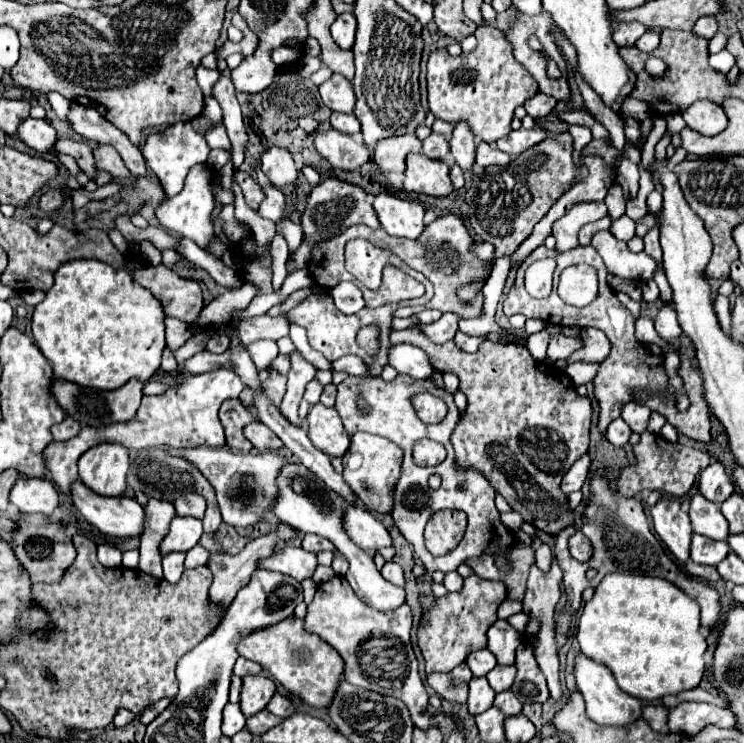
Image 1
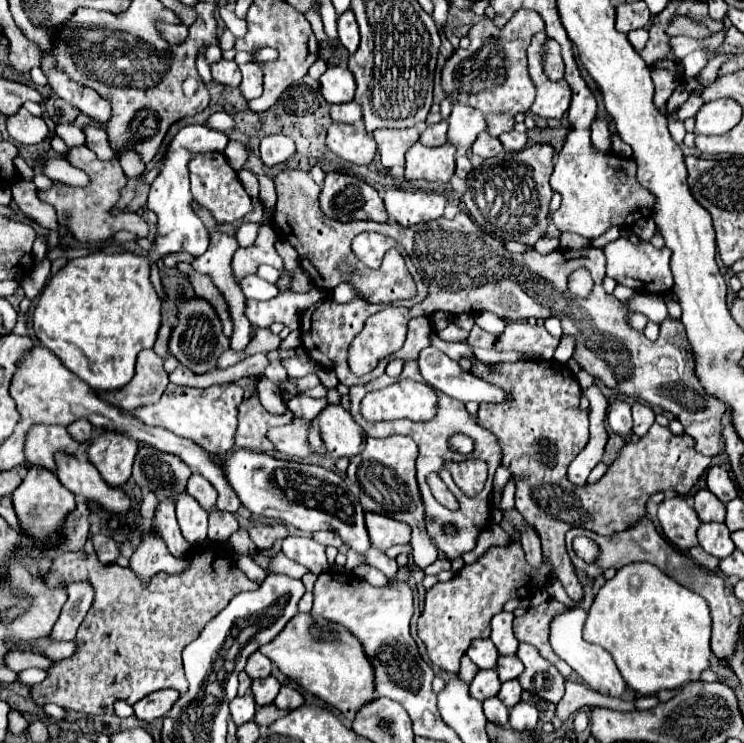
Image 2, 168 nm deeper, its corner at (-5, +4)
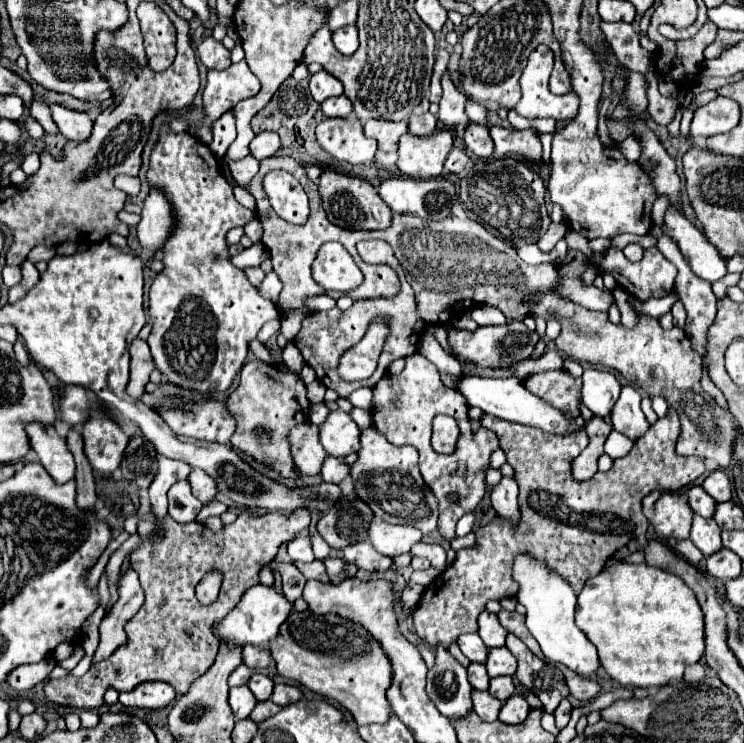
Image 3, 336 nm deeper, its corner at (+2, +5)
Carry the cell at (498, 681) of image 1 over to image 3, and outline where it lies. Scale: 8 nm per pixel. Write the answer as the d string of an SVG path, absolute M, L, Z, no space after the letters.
M491 648L485 666L487 666L487 672L491 678L513 676L517 670L517 660L507 648Z

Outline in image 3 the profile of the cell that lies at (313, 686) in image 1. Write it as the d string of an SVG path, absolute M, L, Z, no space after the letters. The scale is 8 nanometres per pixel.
M291 612L287 622L283 622L277 638L273 638L269 642L269 652L273 656L273 660L277 662L277 672L283 678L295 680L301 686L309 688L315 694L321 694L329 700L339 702L343 708L347 708L355 722L361 724L385 724L391 716L391 706L385 698L385 690L391 684L391 664L385 656L385 652L381 650L381 646L377 644L377 640L359 624L345 620L337 614L313 614L313 612Z

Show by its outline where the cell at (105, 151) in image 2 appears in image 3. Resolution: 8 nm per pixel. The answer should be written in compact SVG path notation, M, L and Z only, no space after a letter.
M53 104L51 106L53 112L53 120L59 126L59 132L67 138L67 140L75 140L75 142L85 142L91 136L93 130L93 122L85 112L75 112L63 106Z

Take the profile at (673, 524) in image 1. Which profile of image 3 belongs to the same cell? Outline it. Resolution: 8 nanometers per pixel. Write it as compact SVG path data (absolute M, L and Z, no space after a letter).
M665 492L655 502L655 516L651 520L657 536L685 540L689 538L693 520L693 510L687 504L687 498L675 492Z

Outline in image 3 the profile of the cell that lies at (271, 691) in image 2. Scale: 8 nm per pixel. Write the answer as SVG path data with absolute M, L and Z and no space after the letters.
M253 674L247 686L251 688L253 696L261 702L261 700L269 700L269 698L271 698L275 684L273 684L271 678L267 678L267 676L263 676L263 674Z

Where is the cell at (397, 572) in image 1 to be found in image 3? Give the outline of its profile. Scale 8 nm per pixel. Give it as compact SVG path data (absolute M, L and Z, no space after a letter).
M357 542L343 548L343 558L349 564L355 564L357 568L363 568L369 572L385 572L393 564L391 558L379 554L369 542Z

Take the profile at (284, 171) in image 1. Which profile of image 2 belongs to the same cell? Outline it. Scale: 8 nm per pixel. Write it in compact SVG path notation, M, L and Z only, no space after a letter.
M270 135L260 141L260 159L264 165L274 167L278 163L284 163L288 157L292 157L296 151L296 145L286 135Z

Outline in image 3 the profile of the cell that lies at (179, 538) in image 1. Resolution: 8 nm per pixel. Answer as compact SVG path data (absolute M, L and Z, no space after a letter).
M181 480L175 482L169 490L169 516L179 522L179 524L187 524L187 522L195 522L199 510L201 510L201 502L191 494L189 482Z

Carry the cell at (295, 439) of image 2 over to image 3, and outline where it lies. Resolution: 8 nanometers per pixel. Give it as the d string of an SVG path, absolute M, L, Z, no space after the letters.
M303 422L303 426L295 426L295 428L289 430L287 440L291 442L291 456L293 456L295 468L301 470L301 472L305 472L305 474L319 474L323 458L327 456L325 448L319 442L319 426L313 424L313 422Z

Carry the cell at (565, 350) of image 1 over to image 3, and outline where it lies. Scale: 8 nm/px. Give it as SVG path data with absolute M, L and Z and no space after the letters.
M511 320L511 322L503 324L503 326L483 326L483 328L477 328L473 334L465 332L465 330L457 330L457 328L453 328L449 332L449 344L457 352L459 362L471 360L471 362L479 364L479 368L483 368L483 370L503 368L503 366L509 366L513 362L529 358L531 348L537 344L537 340L539 340L539 336L535 332L529 332L527 326L523 322L519 322L519 320Z

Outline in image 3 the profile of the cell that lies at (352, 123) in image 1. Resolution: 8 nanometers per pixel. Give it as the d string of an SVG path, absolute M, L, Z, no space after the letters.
M337 96L337 98L327 98L323 104L323 114L327 118L347 118L353 112L353 104L347 96Z

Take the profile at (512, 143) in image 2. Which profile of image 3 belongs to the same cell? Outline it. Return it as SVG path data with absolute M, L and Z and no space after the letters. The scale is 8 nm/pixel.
M493 126L491 128L491 138L495 142L495 154L505 156L505 154L517 152L527 160L532 160L534 166L538 167L542 160L542 145L538 139L539 133L534 128L518 130Z

